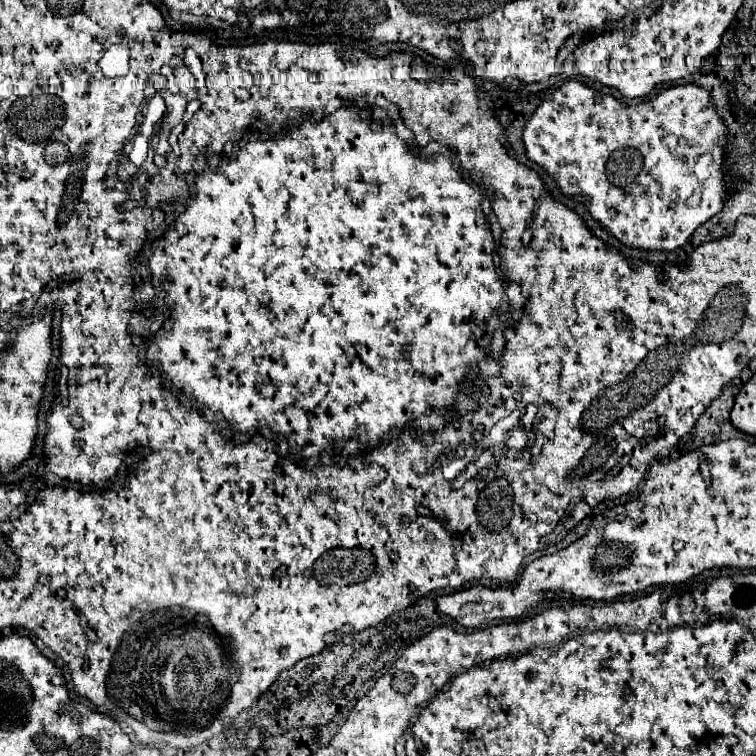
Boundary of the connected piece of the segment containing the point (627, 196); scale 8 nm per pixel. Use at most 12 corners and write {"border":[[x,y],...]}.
{"border":[[578,80],[526,156],[626,246],[674,250],[724,208],[710,92],[636,106]]}

